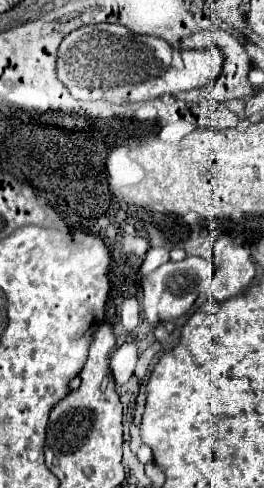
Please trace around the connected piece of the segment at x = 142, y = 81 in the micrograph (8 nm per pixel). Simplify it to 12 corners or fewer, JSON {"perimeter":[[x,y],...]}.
{"perimeter":[[119,24],[61,42],[57,74],[77,100],[143,102],[205,88],[219,46],[163,62],[165,42]]}

